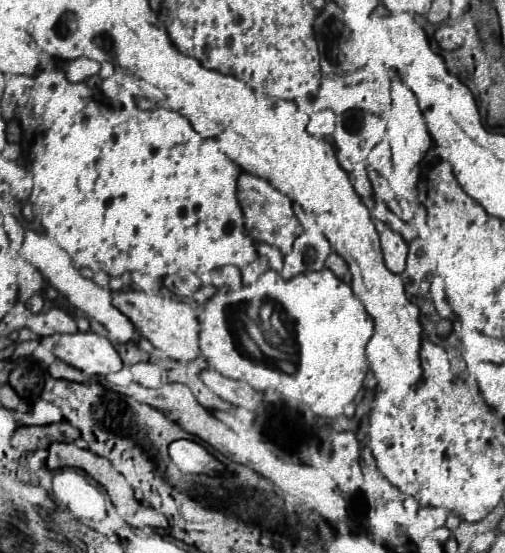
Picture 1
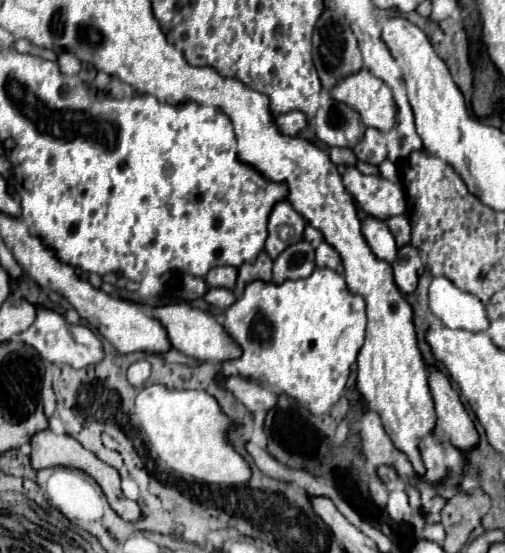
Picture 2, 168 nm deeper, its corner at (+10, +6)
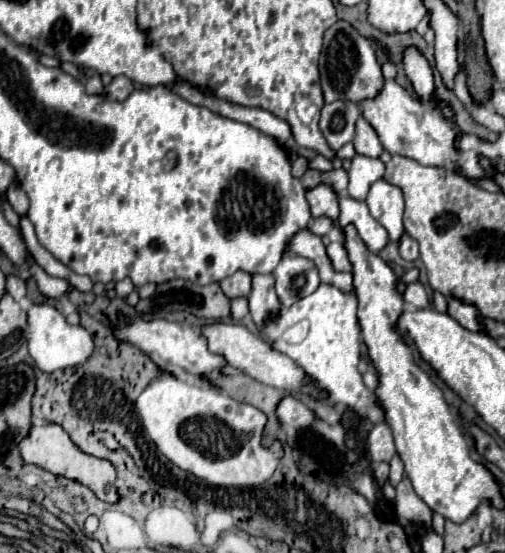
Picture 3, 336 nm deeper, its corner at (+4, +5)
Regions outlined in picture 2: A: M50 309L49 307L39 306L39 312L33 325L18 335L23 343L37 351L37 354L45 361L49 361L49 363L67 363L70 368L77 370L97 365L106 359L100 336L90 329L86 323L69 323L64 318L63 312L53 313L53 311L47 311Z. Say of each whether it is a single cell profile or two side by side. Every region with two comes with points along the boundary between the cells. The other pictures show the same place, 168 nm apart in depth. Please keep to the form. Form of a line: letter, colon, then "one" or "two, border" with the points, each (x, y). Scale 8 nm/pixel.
A: one

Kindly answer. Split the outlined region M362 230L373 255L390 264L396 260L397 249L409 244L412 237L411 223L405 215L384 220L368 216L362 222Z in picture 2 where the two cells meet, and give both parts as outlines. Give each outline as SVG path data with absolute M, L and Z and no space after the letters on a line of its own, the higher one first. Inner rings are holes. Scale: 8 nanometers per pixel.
M405 215L388 217L384 219L385 224L393 233L393 238L400 247L409 244L412 237L411 223Z
M368 216L362 222L362 230L373 255L382 262L392 264L396 260L399 246L384 220Z

